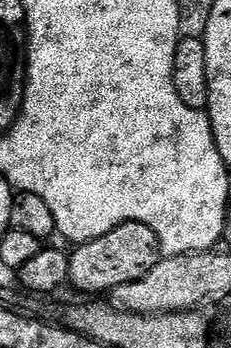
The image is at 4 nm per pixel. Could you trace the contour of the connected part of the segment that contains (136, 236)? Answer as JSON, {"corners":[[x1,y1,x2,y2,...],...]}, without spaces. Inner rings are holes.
{"corners":[[126,222,113,228,113,232,105,232,105,236,97,236,97,240,78,243,70,251,69,282,72,287,84,290,87,293,84,295,103,296,125,284,133,284,133,280,141,280,160,257,159,241,153,228,140,222]]}

